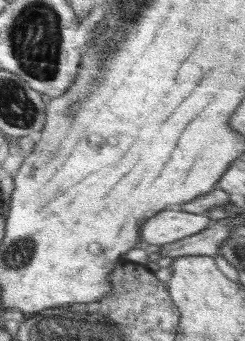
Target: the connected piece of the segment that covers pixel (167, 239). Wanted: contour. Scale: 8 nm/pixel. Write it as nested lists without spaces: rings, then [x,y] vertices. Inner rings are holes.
[[[169,208],[146,221],[142,227],[142,236],[149,244],[149,249],[157,249],[198,234],[210,224],[212,220],[206,214],[188,214],[183,210]]]

